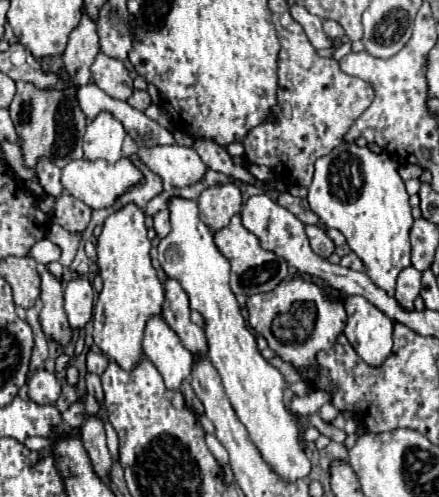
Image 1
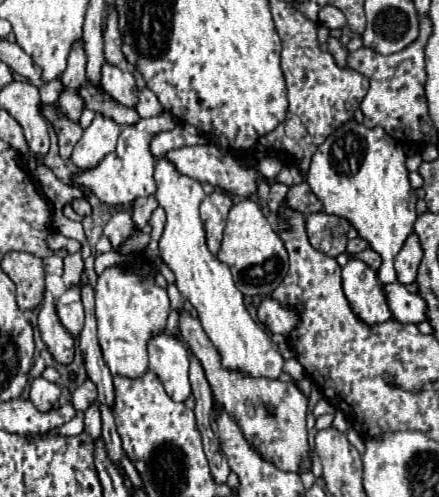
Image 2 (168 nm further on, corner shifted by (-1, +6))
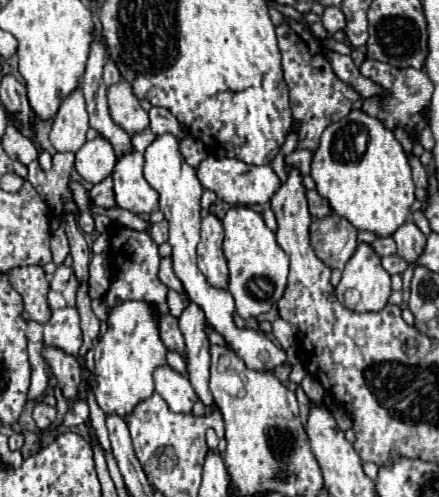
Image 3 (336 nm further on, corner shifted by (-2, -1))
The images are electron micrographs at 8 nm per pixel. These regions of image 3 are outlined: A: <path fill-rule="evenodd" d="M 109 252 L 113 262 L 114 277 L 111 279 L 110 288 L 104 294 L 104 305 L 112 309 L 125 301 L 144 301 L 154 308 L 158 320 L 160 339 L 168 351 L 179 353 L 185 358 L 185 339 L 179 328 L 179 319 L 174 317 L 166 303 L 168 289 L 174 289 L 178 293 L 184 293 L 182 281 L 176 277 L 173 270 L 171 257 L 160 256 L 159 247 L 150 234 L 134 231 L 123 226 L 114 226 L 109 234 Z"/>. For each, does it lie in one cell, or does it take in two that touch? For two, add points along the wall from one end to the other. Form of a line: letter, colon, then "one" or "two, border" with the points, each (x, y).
A: two, border (161, 258), (157, 274), (169, 288)

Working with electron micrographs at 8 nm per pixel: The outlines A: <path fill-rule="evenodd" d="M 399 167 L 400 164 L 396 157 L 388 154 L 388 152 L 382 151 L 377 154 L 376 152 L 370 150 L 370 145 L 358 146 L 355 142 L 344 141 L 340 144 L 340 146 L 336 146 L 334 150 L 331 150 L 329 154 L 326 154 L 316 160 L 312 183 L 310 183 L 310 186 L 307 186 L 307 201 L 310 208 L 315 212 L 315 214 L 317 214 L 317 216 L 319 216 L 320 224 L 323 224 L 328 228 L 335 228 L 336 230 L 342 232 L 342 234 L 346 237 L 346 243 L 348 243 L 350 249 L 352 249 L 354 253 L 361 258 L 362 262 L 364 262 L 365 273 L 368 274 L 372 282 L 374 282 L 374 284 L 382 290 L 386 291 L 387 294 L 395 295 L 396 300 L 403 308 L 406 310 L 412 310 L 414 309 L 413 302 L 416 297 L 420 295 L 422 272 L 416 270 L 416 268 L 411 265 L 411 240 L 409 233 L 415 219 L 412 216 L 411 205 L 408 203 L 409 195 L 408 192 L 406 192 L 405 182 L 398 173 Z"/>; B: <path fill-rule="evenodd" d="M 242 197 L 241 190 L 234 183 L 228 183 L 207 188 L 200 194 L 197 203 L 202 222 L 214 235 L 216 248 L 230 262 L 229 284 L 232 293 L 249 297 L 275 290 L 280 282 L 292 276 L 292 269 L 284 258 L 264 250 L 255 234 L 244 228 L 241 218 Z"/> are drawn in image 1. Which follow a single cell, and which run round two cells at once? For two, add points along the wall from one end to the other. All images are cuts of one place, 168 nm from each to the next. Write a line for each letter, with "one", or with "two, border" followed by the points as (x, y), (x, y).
A: two, border (410, 265), (397, 275), (394, 287), (395, 294)
B: two, border (240, 213), (236, 213), (222, 229), (213, 233)

